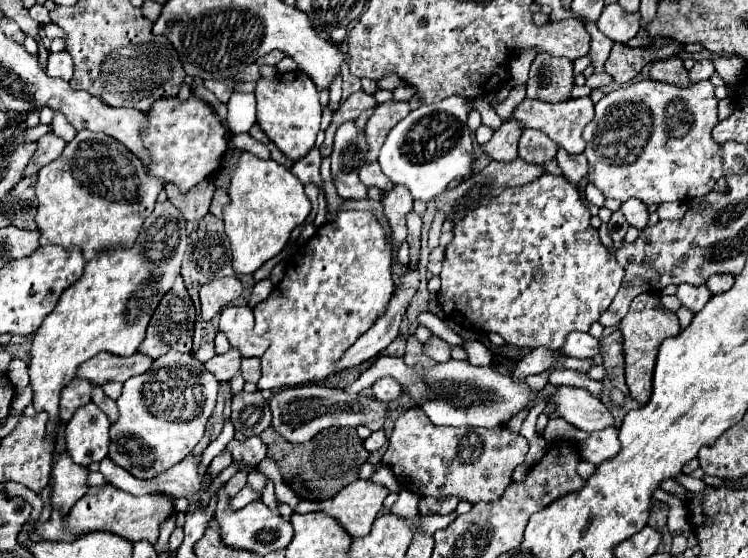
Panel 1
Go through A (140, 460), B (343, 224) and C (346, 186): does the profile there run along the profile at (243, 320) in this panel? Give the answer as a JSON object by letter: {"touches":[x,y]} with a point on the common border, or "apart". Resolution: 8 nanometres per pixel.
{"A":"apart","B":{"touches":[265,340]},"C":"apart"}

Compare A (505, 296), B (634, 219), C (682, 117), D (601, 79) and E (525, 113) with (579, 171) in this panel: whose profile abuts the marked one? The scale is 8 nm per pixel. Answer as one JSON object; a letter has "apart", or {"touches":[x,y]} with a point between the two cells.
{"A":{"touches":[568,180]},"B":"apart","C":{"touches":[587,164]},"D":"apart","E":{"touches":[570,153]}}

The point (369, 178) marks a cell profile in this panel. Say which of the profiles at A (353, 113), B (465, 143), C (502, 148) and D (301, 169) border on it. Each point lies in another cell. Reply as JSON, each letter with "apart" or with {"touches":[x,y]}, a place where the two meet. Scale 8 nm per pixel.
{"A":"apart","B":{"touches":[384,174]},"C":"apart","D":"apart"}

